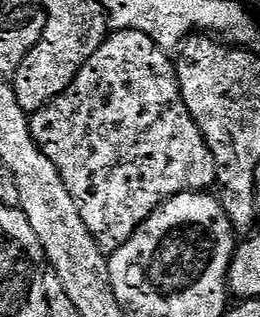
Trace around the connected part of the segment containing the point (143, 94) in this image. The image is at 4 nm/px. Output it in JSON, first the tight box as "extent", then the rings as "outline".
{"extent":[29,31,218,251],"outline":[[[140,31],[111,32],[69,87],[29,118],[32,139],[56,167],[80,211],[80,219],[104,251],[121,247],[169,197],[201,193],[218,179],[212,151],[182,98],[175,62]]]}

